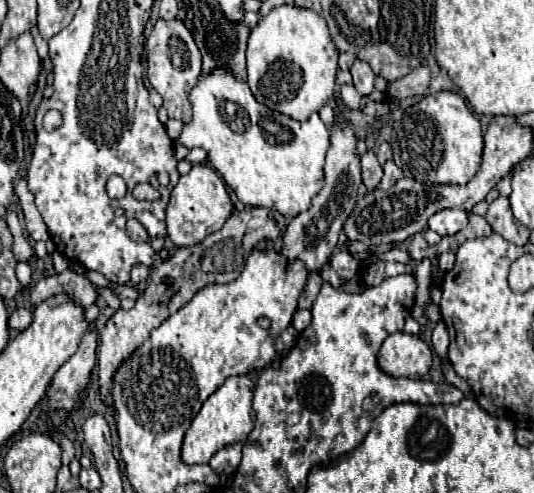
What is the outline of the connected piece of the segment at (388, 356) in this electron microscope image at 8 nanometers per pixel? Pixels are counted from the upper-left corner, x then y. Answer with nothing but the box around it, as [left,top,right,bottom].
[379,331,431,379]

